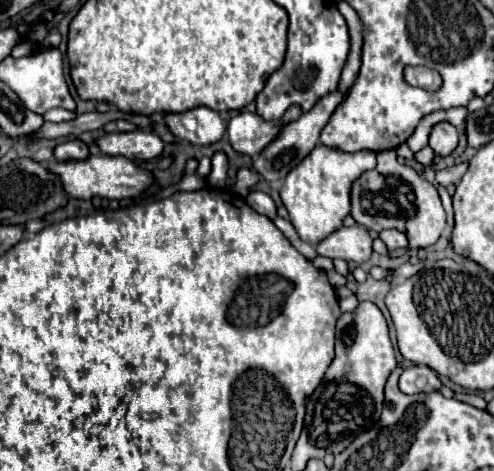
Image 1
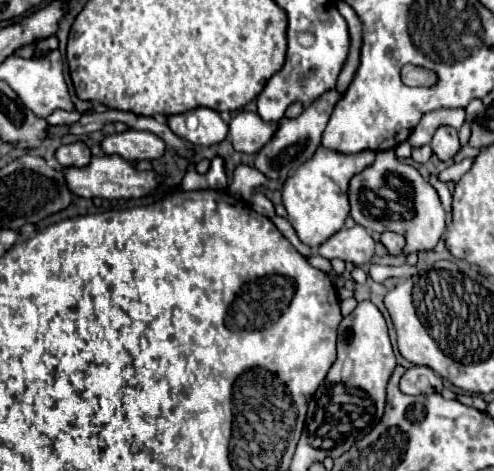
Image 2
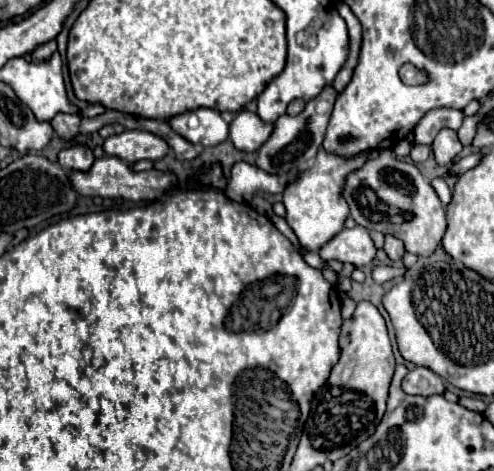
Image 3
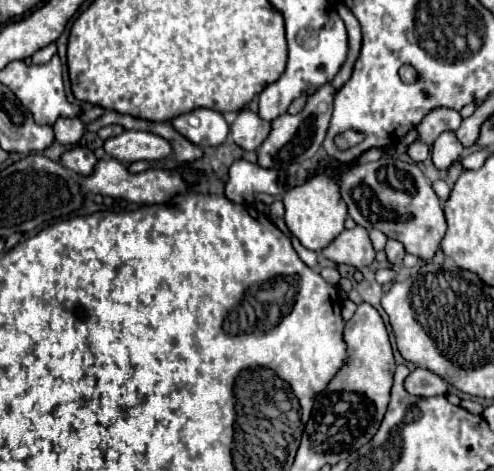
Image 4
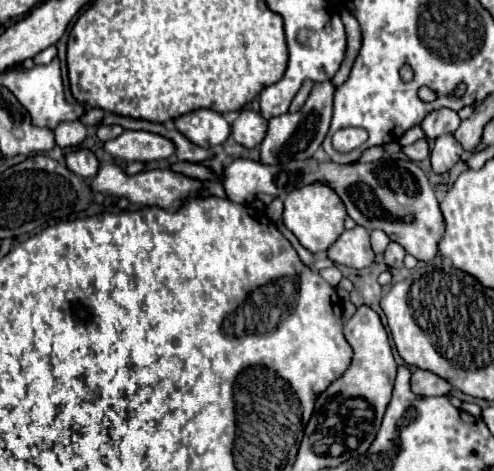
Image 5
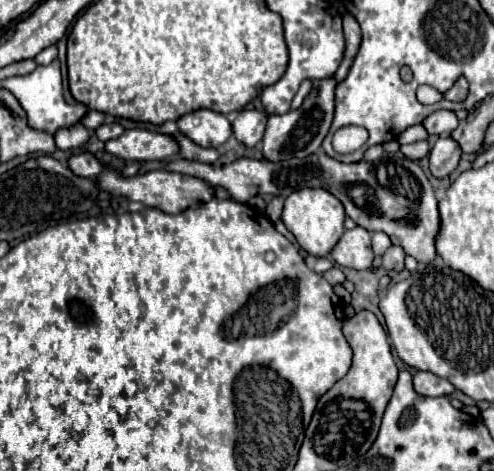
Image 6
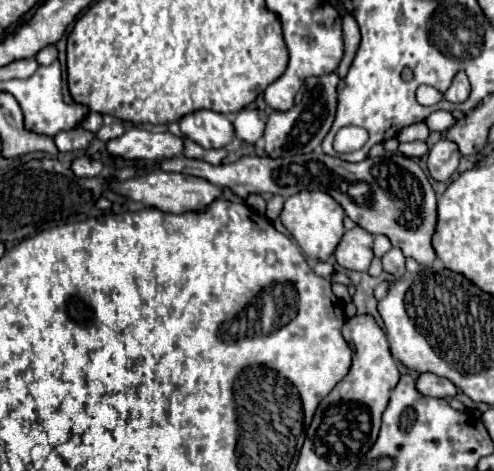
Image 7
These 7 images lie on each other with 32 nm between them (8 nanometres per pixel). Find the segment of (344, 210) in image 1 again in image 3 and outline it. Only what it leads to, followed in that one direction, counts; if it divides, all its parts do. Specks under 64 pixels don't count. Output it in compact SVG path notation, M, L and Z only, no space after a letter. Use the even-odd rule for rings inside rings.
M324 150L318 152L316 162L312 168L300 172L300 176L284 190L284 206L286 206L286 222L294 230L296 238L306 250L318 252L324 244L328 244L338 232L344 230L344 220L348 218L348 204L342 198L344 176L348 172L360 168L368 160L368 154L360 154L354 158L340 158L332 156Z

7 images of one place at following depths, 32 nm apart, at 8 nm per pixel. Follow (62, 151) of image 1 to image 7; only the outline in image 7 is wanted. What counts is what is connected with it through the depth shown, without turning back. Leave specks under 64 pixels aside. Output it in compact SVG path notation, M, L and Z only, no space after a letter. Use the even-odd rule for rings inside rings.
M86 156L82 158L76 158L72 162L72 172L76 172L76 176L82 176L82 178L92 178L92 176L100 176L104 170L102 162L98 160L90 160Z

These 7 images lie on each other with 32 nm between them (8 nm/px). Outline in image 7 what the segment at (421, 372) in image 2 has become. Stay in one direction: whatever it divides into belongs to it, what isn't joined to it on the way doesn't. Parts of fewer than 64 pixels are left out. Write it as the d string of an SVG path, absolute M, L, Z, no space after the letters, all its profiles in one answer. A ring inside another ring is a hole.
M420 374L416 380L416 388L424 396L444 398L444 400L454 398L458 394L458 388L448 378L440 378L436 374Z

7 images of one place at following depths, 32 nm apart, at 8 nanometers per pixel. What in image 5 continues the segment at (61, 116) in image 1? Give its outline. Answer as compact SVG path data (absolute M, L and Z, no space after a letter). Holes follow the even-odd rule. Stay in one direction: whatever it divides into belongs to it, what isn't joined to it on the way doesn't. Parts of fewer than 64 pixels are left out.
M76 120L72 124L60 124L60 128L56 128L54 136L56 136L56 144L60 148L78 148L86 138L86 130L84 130L84 124Z

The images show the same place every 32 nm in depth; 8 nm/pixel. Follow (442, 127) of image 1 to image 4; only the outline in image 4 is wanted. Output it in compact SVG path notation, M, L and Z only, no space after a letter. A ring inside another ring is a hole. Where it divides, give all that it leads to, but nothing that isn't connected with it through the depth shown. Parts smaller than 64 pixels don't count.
M444 132L436 138L432 146L432 162L438 170L448 170L462 154L462 144L456 140L454 132Z

